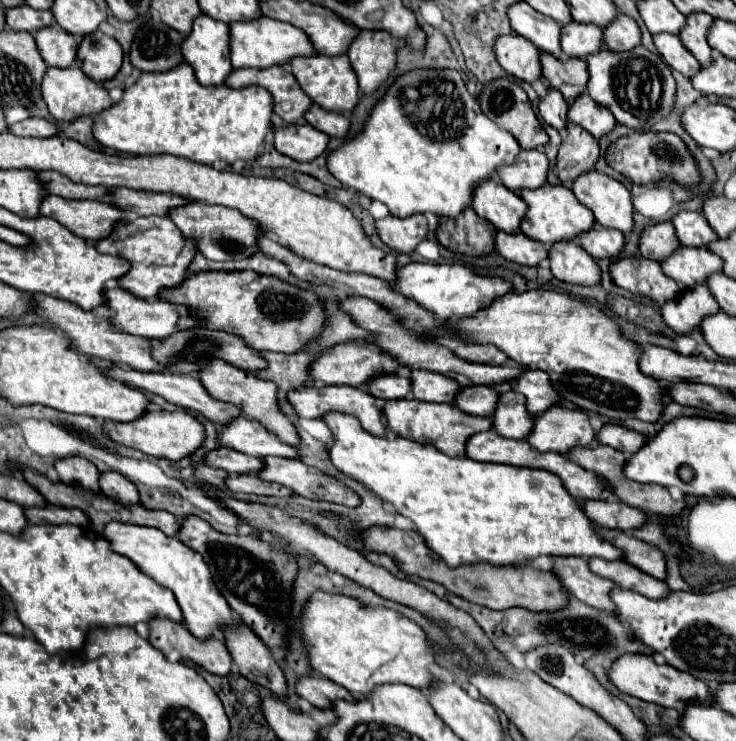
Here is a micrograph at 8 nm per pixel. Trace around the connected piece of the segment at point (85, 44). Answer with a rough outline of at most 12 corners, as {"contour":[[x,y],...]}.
{"contour":[[92,32],[76,64],[94,82],[112,80],[124,52],[116,38]]}

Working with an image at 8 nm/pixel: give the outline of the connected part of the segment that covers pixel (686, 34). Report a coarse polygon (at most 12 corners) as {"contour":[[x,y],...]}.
{"contour":[[688,16],[680,34],[682,44],[702,66],[710,64],[712,48],[706,40],[714,18]]}

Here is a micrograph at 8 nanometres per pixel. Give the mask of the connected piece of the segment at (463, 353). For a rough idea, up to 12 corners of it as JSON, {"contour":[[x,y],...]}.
{"contour":[[458,344],[454,354],[474,364],[506,362],[506,354],[480,344]]}

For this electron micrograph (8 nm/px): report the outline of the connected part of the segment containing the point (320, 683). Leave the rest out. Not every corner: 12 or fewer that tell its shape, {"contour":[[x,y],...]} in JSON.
{"contour":[[320,676],[300,678],[296,690],[316,708],[356,702],[346,688]]}

